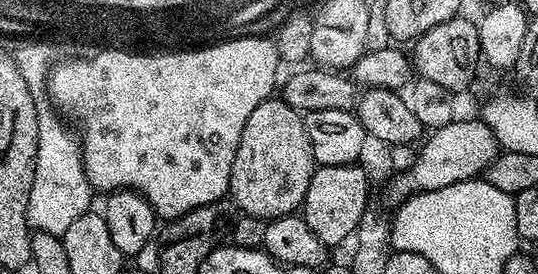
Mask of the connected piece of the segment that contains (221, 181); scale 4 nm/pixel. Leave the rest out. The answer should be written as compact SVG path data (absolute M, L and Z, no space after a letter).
M234 36L230 40L223 40L217 44L208 45L205 48L197 49L187 49L184 52L176 53L136 53L129 52L127 50L115 50L115 49L102 49L100 51L94 52L92 55L85 55L89 57L77 57L74 61L62 60L53 66L49 74L48 91L49 98L53 105L56 106L58 110L68 120L78 121L81 124L81 131L79 130L79 140L81 145L81 159L82 163L85 165L86 178L89 180L90 185L94 190L99 191L99 189L105 189L104 191L116 191L118 189L133 189L137 193L141 193L147 199L147 203L151 203L151 207L157 212L158 218L161 219L172 219L175 217L181 217L187 211L191 211L195 207L203 207L204 205L210 205L216 201L222 200L228 194L229 191L229 180L231 179L231 163L235 163L235 151L239 147L239 135L243 135L243 127L247 124L247 119L251 115L251 111L255 111L255 107L259 107L259 103L270 100L274 96L275 90L279 85L279 77L277 81L277 65L279 66L279 54L277 51L276 40L270 39L269 37L239 37Z

